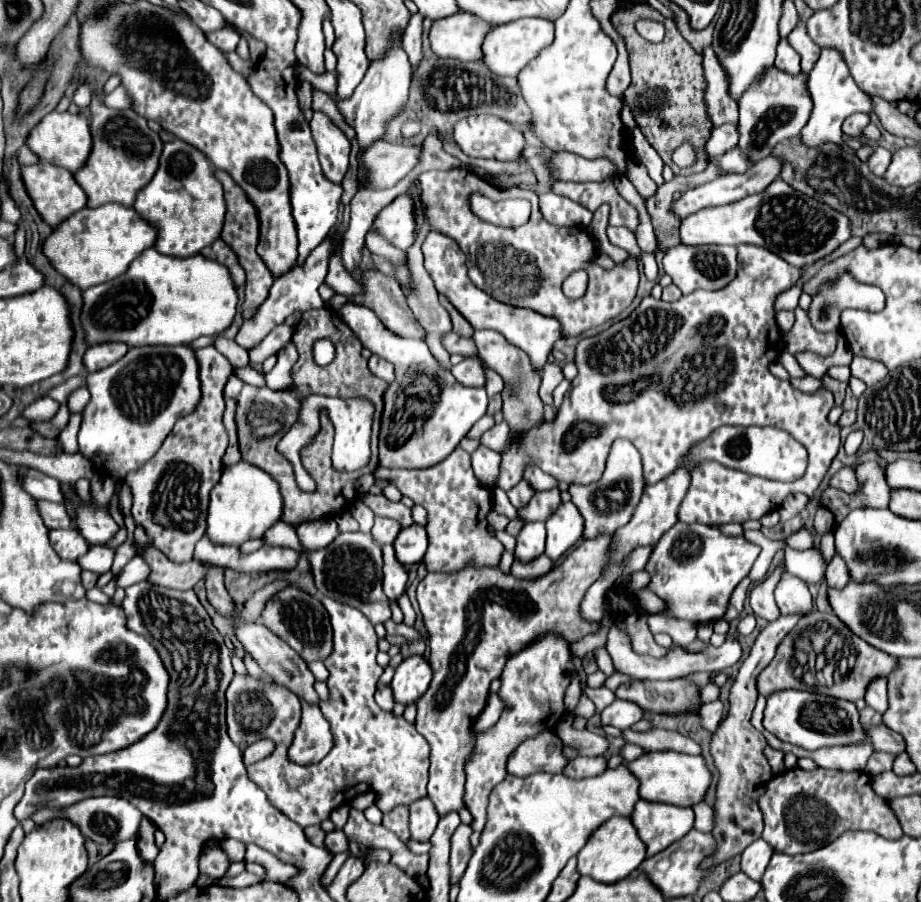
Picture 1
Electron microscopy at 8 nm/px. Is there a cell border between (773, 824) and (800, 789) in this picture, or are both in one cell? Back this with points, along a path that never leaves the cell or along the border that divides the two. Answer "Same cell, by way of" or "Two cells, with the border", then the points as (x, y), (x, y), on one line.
Same cell, by way of (780, 799)

